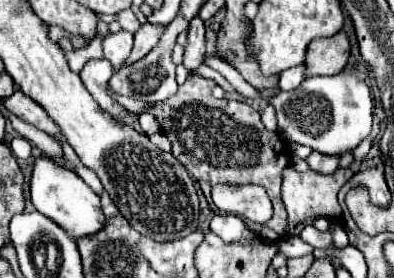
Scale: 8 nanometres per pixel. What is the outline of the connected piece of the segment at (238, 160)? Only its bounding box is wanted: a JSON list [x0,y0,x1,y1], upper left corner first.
[150,74,290,242]

